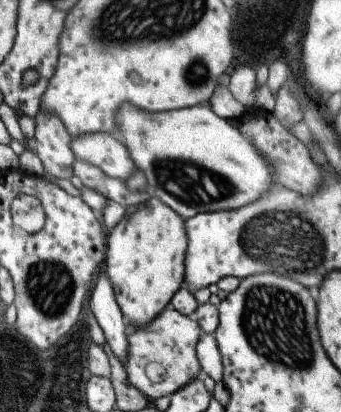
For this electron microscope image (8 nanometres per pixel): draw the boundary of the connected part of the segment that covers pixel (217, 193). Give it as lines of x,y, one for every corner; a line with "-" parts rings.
121,103
113,119
117,129
111,135
127,149
133,165
143,173
149,195
157,197
183,220
197,213
239,209
257,201
273,187
273,173
267,159
232,126
232,122
213,114
209,105
151,112
137,109
131,103

